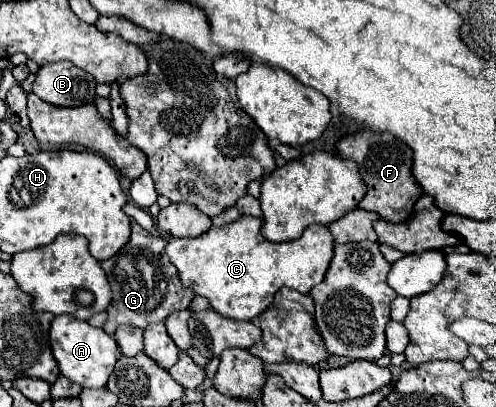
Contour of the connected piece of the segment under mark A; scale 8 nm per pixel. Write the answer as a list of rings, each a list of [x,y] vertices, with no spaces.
[[[57,315],[51,323],[49,341],[63,377],[89,389],[105,387],[117,361],[117,343],[113,337],[109,337],[103,329],[91,327],[87,321],[77,321],[73,315]]]

